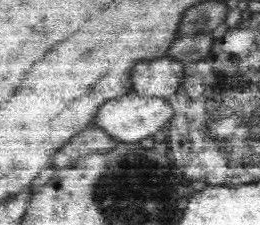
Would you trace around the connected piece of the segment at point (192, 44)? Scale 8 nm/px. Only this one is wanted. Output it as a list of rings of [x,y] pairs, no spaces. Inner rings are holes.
[[[212,34],[208,35],[187,35],[177,38],[166,51],[166,57],[178,59],[187,66],[190,63],[200,61],[209,53],[215,43]]]

